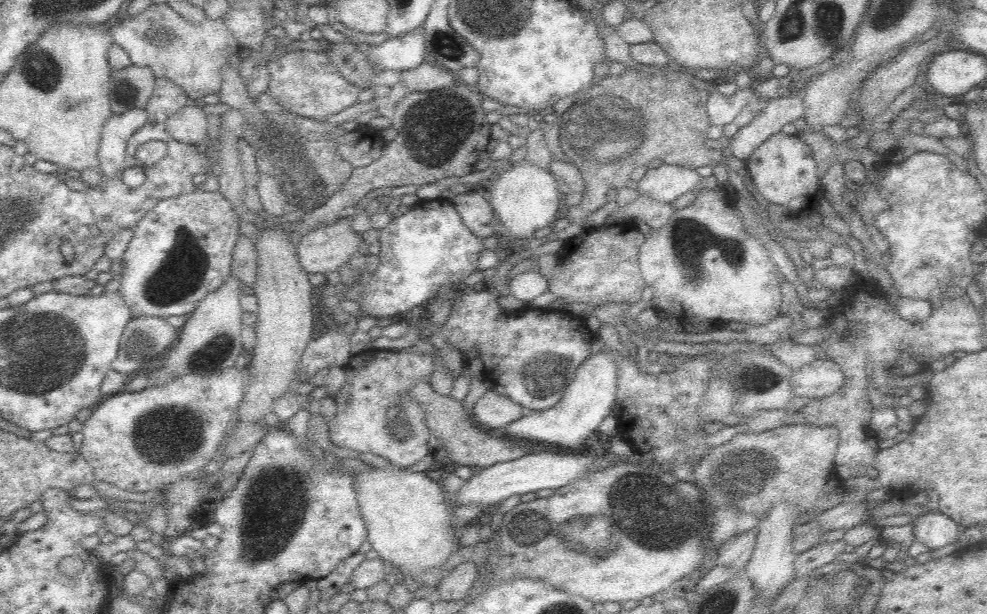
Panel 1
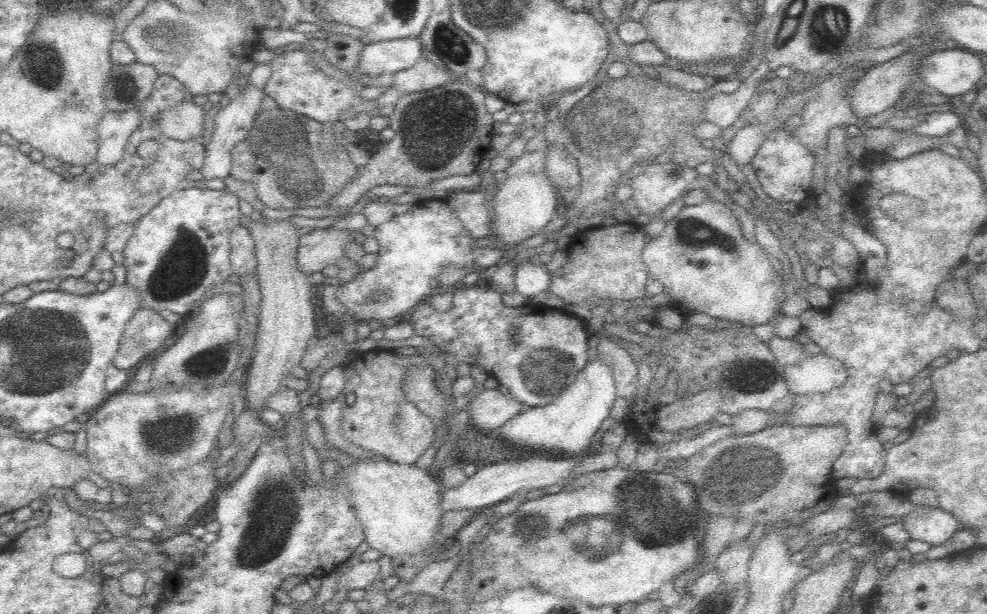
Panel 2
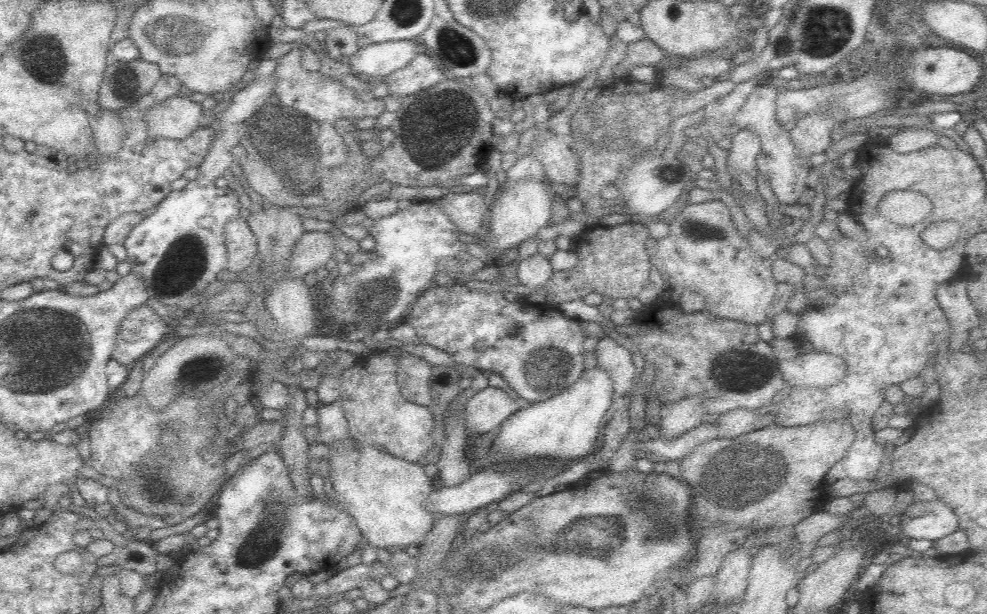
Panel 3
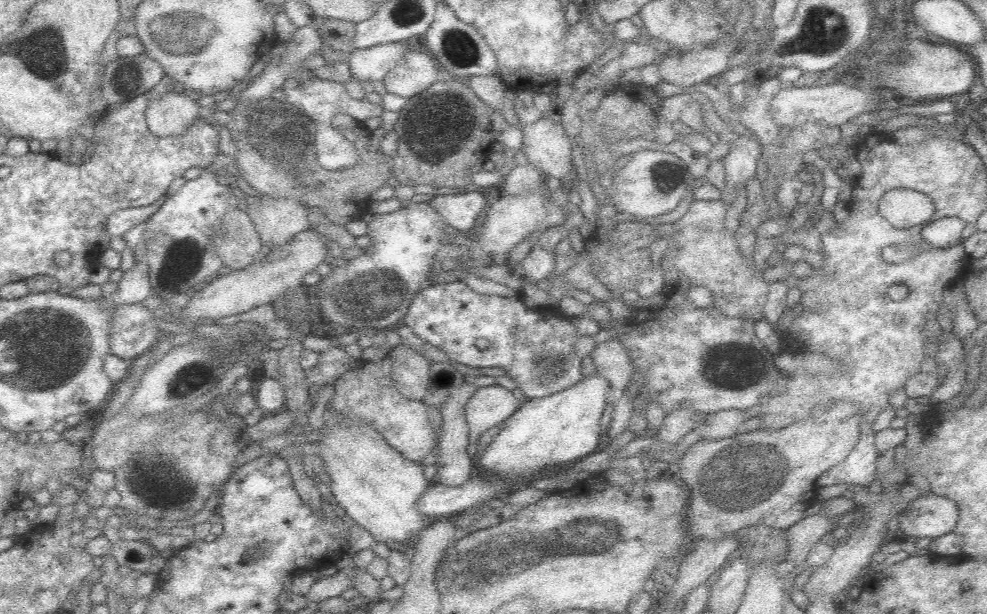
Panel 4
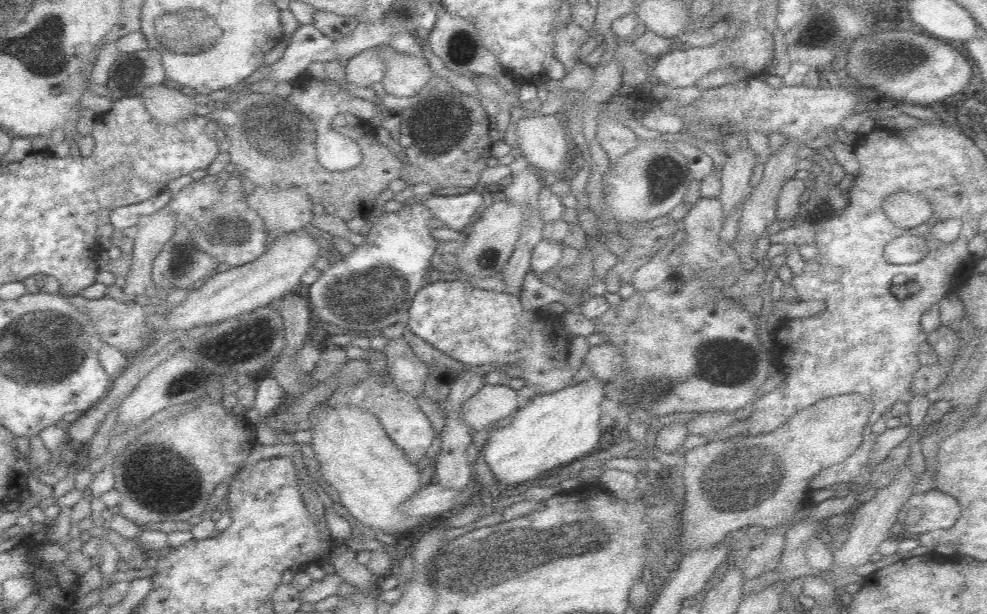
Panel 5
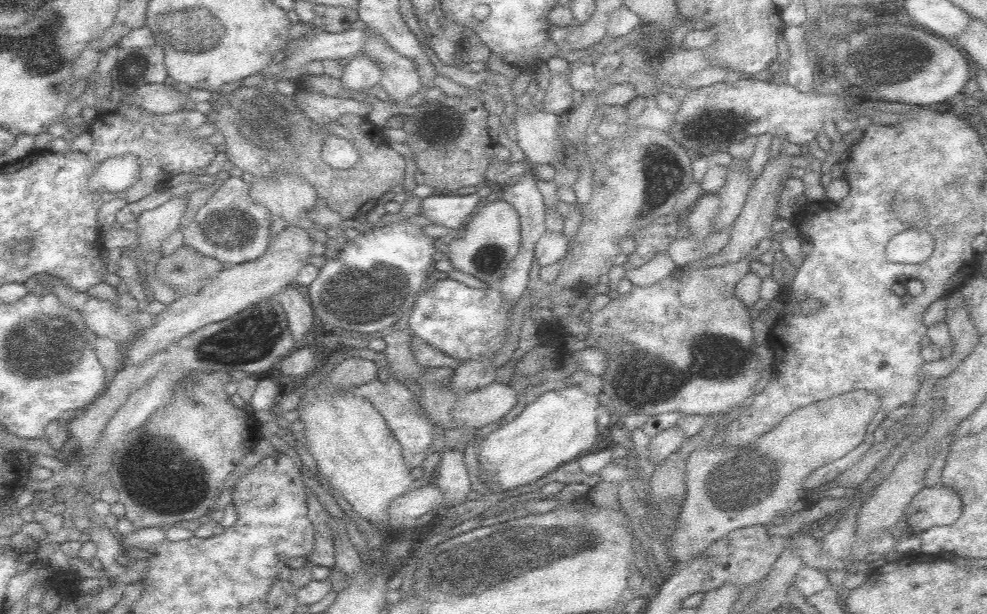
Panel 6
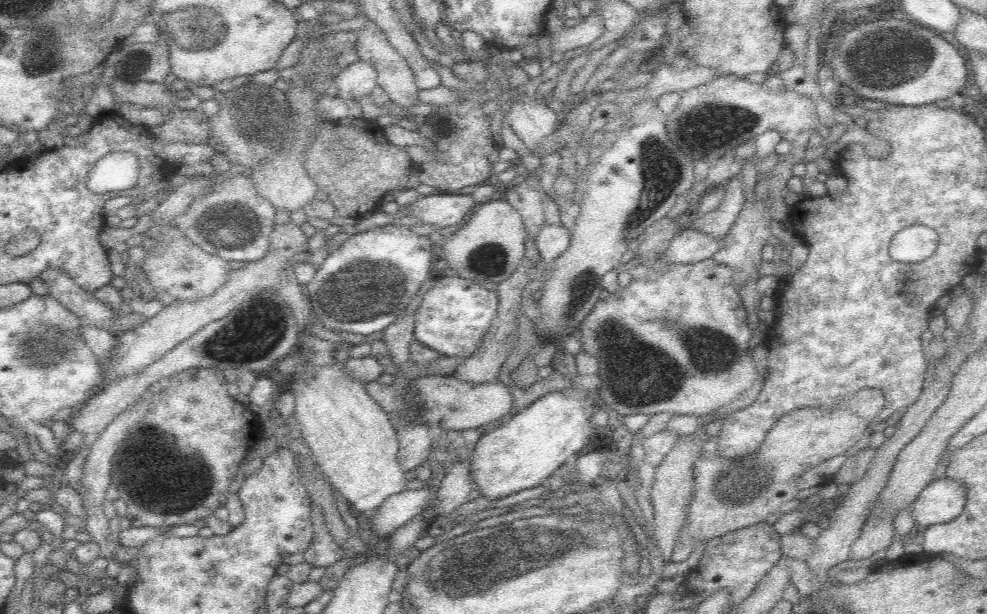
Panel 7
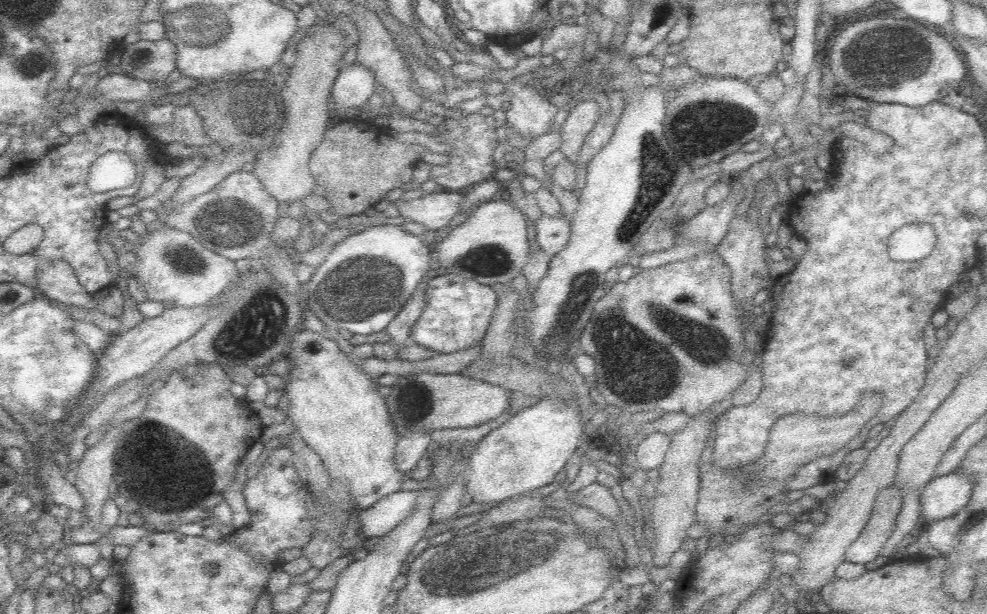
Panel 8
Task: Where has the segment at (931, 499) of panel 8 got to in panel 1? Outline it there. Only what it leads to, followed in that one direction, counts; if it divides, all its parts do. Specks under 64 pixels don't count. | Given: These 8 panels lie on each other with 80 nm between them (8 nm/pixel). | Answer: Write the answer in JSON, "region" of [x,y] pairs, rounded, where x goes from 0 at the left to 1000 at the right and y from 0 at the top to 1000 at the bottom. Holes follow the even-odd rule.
{"region":[[[940,831],[925,850],[927,879],[936,886],[939,896],[953,894],[959,886],[969,886],[973,857],[967,845],[951,831]]]}

